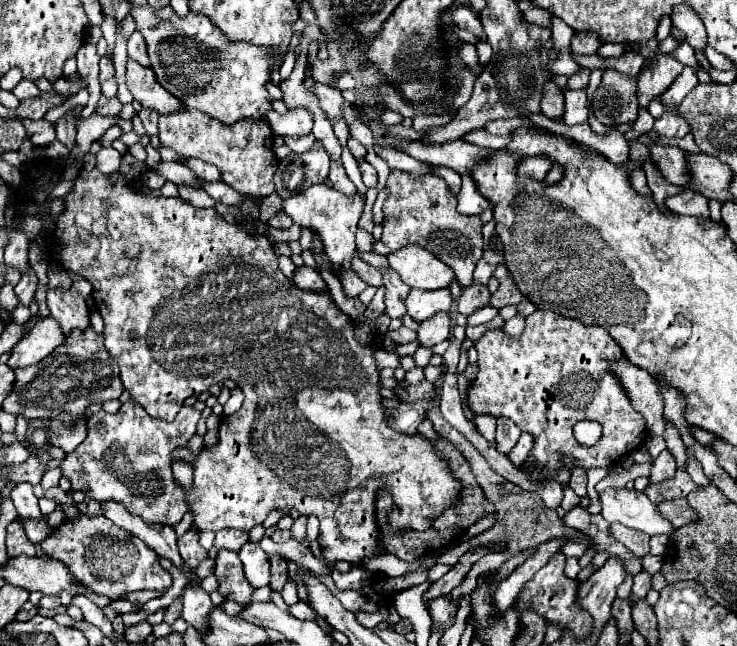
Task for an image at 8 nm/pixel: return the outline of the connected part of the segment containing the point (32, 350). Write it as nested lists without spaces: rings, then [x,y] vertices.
[[[48,317],[36,323],[36,327],[30,329],[28,337],[24,337],[14,349],[8,359],[8,367],[28,367],[34,363],[40,363],[44,357],[48,357],[58,345],[64,343],[64,333],[60,331],[60,325],[56,319]]]

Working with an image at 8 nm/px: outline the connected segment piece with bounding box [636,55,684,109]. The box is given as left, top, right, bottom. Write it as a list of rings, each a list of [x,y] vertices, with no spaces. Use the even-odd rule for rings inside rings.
[[[668,55],[658,57],[652,65],[654,65],[654,69],[648,69],[638,77],[636,97],[638,97],[640,109],[646,109],[650,101],[660,99],[660,95],[676,81],[676,77],[684,69],[682,63],[678,63],[676,59],[672,59]]]

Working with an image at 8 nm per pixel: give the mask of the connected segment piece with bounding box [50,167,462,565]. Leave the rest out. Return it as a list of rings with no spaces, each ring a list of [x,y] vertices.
[[[84,167],[76,173],[74,179],[74,191],[62,197],[64,211],[56,217],[56,225],[52,231],[52,258],[62,265],[70,275],[80,275],[86,281],[92,283],[92,293],[96,295],[96,309],[102,315],[106,327],[104,327],[104,345],[110,357],[120,367],[120,379],[124,385],[124,391],[130,393],[130,397],[140,403],[148,415],[172,421],[176,413],[180,411],[184,399],[198,395],[202,391],[208,391],[210,385],[218,385],[220,379],[220,367],[224,367],[224,377],[234,379],[236,385],[246,395],[244,405],[238,413],[224,417],[220,423],[220,439],[214,447],[204,447],[198,455],[194,455],[190,449],[178,451],[174,459],[188,461],[194,465],[194,491],[186,489],[188,503],[192,505],[194,513],[194,525],[204,531],[220,531],[224,527],[238,527],[244,531],[250,531],[254,525],[262,523],[266,515],[272,511],[281,510],[288,514],[291,510],[297,510],[300,514],[310,517],[316,515],[320,519],[320,537],[318,543],[322,546],[322,555],[328,561],[344,560],[358,565],[360,559],[376,557],[380,555],[380,529],[376,523],[376,497],[382,493],[382,487],[388,487],[386,493],[394,497],[396,503],[410,503],[412,507],[424,507],[424,513],[430,513],[430,521],[438,519],[446,509],[454,509],[460,501],[460,483],[454,479],[452,469],[448,467],[448,461],[438,453],[434,443],[424,437],[422,433],[406,435],[400,431],[394,431],[390,427],[390,419],[386,415],[386,409],[382,405],[380,395],[380,369],[376,365],[374,353],[378,351],[378,345],[362,345],[354,337],[354,321],[350,315],[342,313],[332,295],[326,293],[312,293],[306,289],[298,289],[280,269],[276,263],[276,255],[272,251],[272,243],[256,235],[252,231],[240,229],[240,225],[226,223],[214,209],[198,209],[192,203],[180,199],[180,197],[150,197],[142,191],[136,191],[136,185],[132,181],[112,181],[110,175],[100,173],[98,169],[86,171]]]

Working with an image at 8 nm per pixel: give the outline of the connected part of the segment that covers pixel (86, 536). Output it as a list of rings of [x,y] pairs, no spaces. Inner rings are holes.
[[[78,515],[68,519],[40,547],[52,559],[62,561],[76,581],[98,595],[112,599],[134,591],[166,591],[166,571],[160,567],[158,555],[106,517]]]

